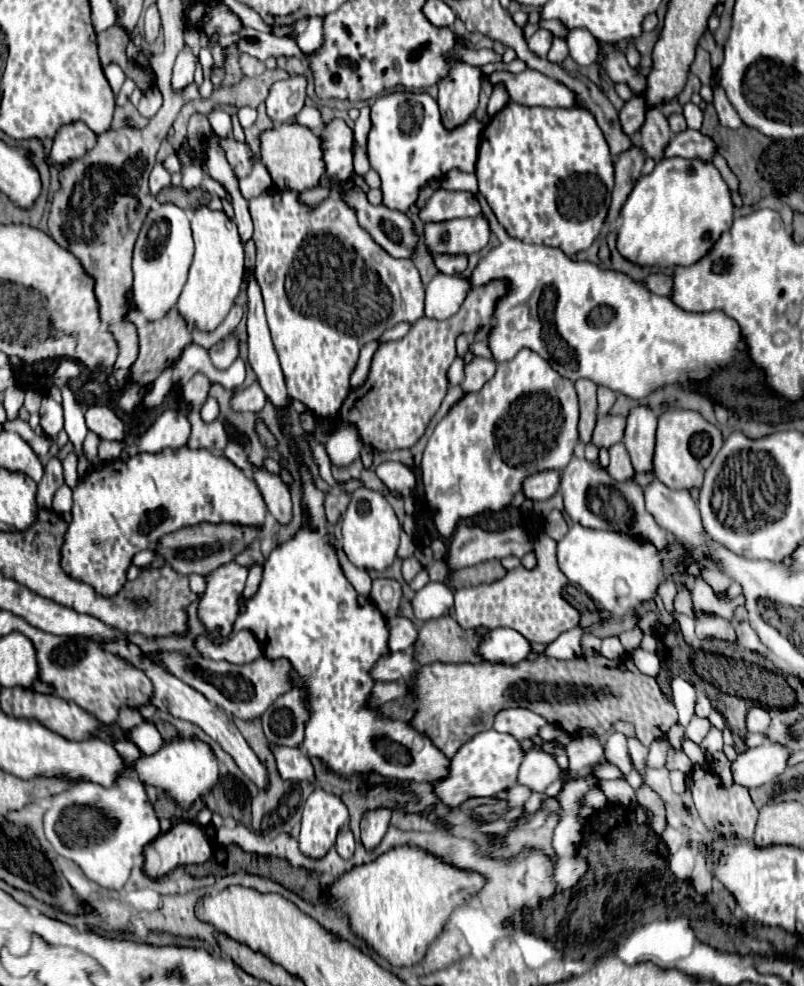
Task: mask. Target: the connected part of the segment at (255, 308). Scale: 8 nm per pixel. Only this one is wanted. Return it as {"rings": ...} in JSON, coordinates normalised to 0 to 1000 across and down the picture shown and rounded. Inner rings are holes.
{"rings":[[[311,278],[308,288],[306,288],[306,300],[308,300],[308,308],[306,308],[306,335],[308,335],[308,367],[313,371],[313,375],[321,381],[321,387],[326,391],[326,396],[331,398],[331,402],[338,406],[338,410],[343,410],[346,414],[356,414],[361,410],[356,391],[353,391],[353,381],[351,381],[351,373],[336,343],[336,335],[331,329],[331,320],[328,320],[328,308],[326,308],[326,298],[323,298],[323,290],[316,282],[316,278]]]}

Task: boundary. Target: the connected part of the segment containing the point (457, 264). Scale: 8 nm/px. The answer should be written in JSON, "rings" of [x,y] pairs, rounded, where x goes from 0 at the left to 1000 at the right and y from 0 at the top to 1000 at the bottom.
{"rings":[[[547,258],[547,260],[540,260],[540,268],[547,276],[552,278],[575,278],[582,270],[582,262],[577,258],[570,258],[570,260],[557,260],[557,258]]]}

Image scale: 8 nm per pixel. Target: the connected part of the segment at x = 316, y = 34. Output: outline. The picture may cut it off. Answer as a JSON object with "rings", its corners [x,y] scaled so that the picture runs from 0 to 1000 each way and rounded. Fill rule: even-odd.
{"rings":[[[386,18],[383,30],[378,34],[369,34],[368,43],[371,47],[383,53],[391,55],[400,45],[403,45],[403,37],[400,37],[400,18]]]}

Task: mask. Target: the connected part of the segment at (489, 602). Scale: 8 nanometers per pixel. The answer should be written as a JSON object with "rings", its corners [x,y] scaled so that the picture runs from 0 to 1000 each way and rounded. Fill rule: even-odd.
{"rings":[[[672,542],[667,546],[667,574],[654,578],[652,574],[629,578],[622,588],[612,592],[595,592],[582,596],[565,598],[565,619],[567,631],[575,639],[585,637],[637,637],[647,641],[657,651],[684,653],[699,641],[721,635],[721,621],[699,604],[706,586],[697,580],[692,568],[692,548],[682,542]]]}

